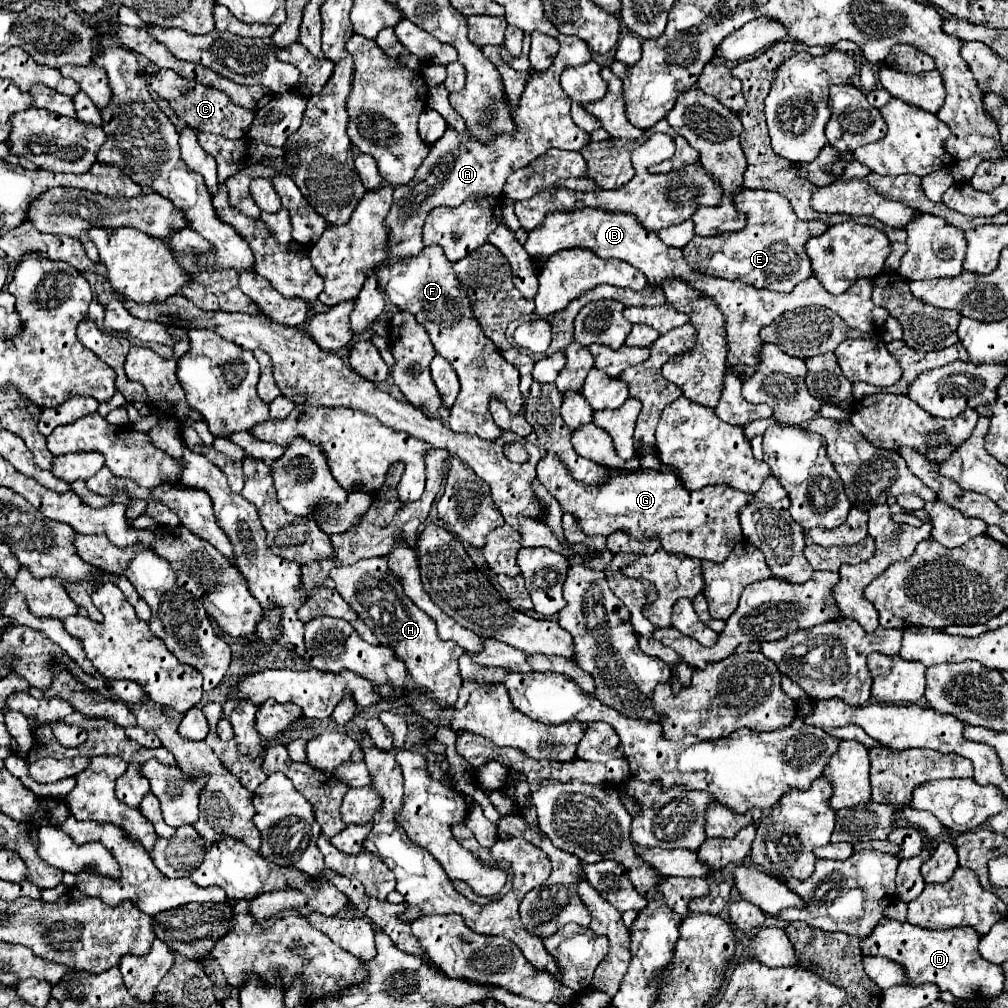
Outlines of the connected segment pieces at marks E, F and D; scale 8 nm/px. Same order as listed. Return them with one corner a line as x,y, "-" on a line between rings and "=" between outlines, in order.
743,187
733,195
733,203
735,209
747,217
747,225
741,231
719,233
713,237
695,235
683,247
683,259
691,269
709,277
743,281
747,285
785,293
791,291
799,281
811,277
805,243
815,235
823,235
829,229
827,221
799,219
785,197
767,189
=
439,245
425,247
417,257
405,257
395,261
395,265
381,265
375,269
379,279
379,289
403,311
409,311
417,323
425,325
431,343
437,355
445,357
455,369
461,381
461,393
451,407
449,427
455,433
477,435
485,441
495,441
503,429
493,421
489,403
491,399
499,399
507,405
511,415
517,415
523,399
519,391
519,371
495,349
491,339
487,339
473,321
471,303
467,303
467,293
459,289
459,281
455,273
451,273
451,261
447,261
443,249
=
883,919
883,921
879,921
879,925
877,925
875,931
871,933
871,937
867,937
867,941
861,941
861,953
867,953
867,955
883,955
883,957
889,957
889,959
893,959
893,961
899,961
899,963
907,969
907,975
911,977
909,985
935,983
935,985
939,985
941,991
951,991
957,999
989,999
989,997
997,997
999,993
1003,993
1003,981
1005,981
1003,969
1001,969
1001,965
995,965
995,963
991,963
991,961
985,961
985,959
981,957
981,953
977,951
977,945
979,945
979,933
977,933
973,927
953,927
953,929
937,929
937,931
933,931
933,929
915,927
915,925
911,925
911,923
899,923
899,921
893,921
893,919

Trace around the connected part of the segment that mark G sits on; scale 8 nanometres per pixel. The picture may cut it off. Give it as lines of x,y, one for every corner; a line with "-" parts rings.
547,453
539,461
537,479
559,501
563,513
571,513
577,519
579,529
587,535
609,537
615,531
627,531
635,537
659,535
665,551
707,561
723,561
743,539
739,511
753,503
751,493
739,493
737,489
725,485
689,491
681,485
675,473
649,469
641,469
639,473
629,475
611,473
607,483
585,487
575,483
565,465
553,453

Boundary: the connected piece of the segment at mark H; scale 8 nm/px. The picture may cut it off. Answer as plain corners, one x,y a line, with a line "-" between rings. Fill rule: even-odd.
371,557
351,567
337,567
331,571
331,579
337,585
335,591
339,591
353,611
373,629
379,643
389,645
397,659
407,665
407,673
421,693
439,705
455,705
463,683
457,669
457,659
463,655
463,649
453,641
443,641
437,637
435,621
415,607
415,603
403,593
399,579
393,573
387,573
387,561
383,561
383,557

